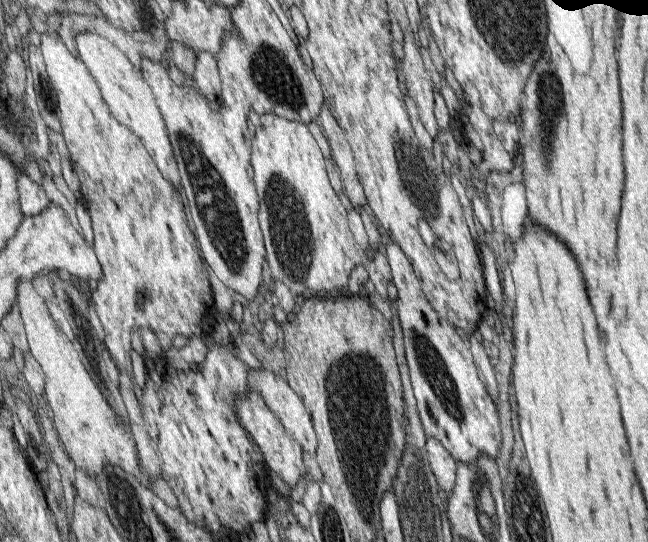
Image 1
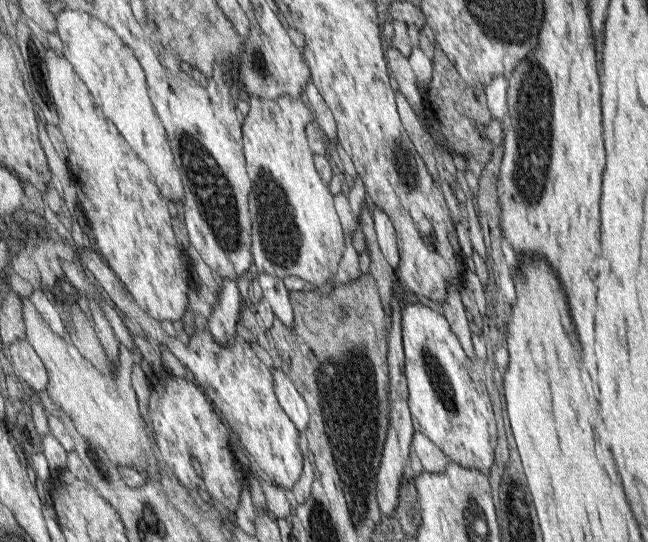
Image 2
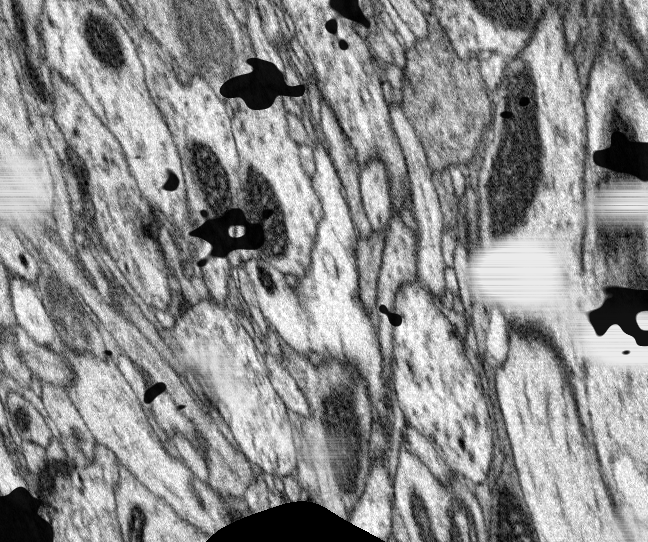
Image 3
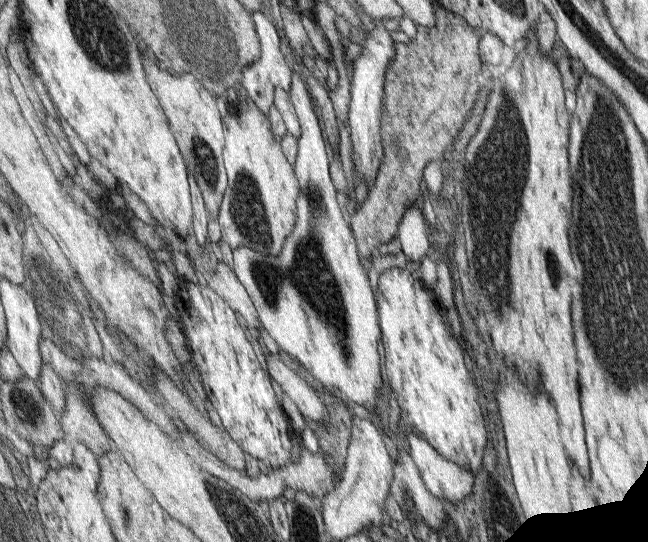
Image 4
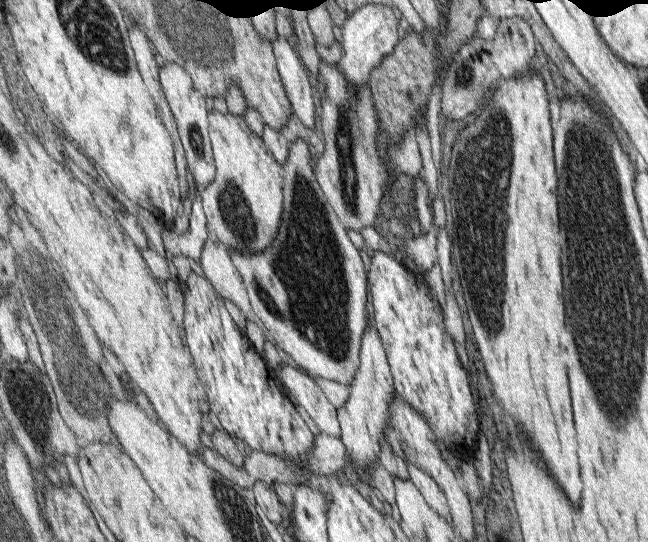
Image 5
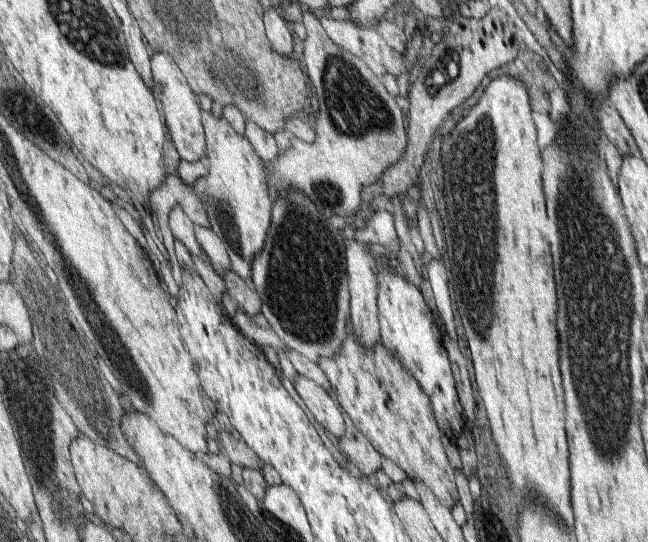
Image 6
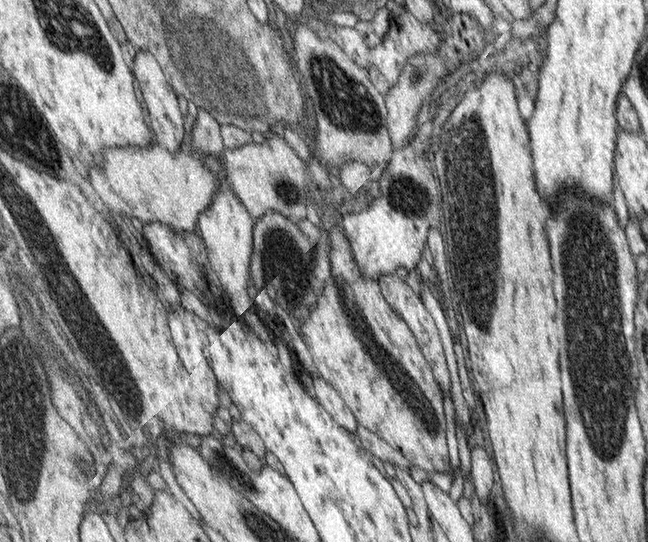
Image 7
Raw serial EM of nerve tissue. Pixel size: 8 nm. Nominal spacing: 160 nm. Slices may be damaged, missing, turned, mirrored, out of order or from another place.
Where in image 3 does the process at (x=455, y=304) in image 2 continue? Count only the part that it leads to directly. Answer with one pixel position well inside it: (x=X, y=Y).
(x=428, y=211)

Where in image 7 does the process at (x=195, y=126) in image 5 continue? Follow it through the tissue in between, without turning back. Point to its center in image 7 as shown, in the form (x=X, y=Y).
(x=168, y=123)

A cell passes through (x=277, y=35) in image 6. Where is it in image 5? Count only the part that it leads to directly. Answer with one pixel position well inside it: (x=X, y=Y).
(x=291, y=68)

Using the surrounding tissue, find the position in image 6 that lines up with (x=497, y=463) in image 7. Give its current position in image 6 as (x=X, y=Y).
(x=489, y=471)

